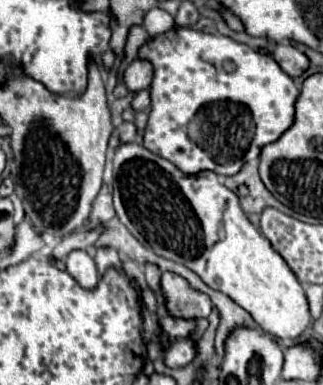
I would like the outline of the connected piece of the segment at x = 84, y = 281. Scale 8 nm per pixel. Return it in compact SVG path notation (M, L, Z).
M74 249L66 257L66 271L86 289L94 289L98 283L98 271L92 255L88 251Z

